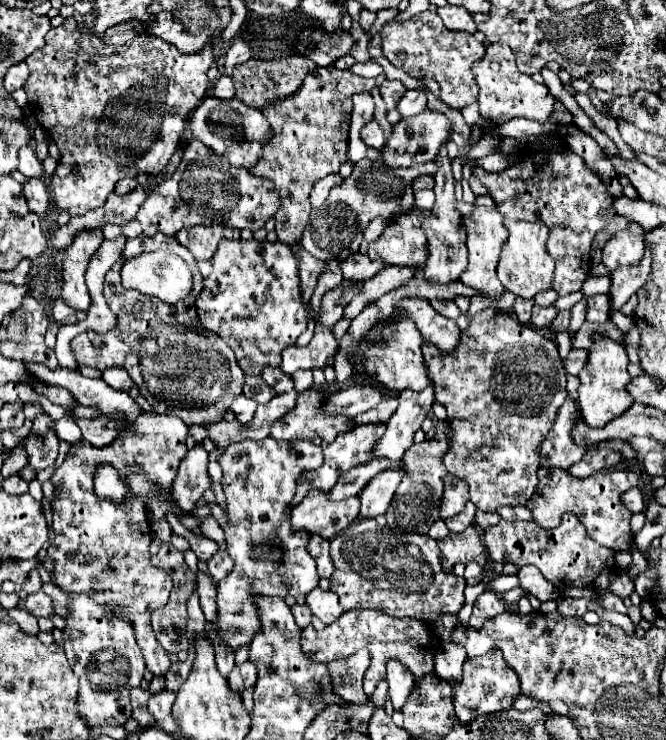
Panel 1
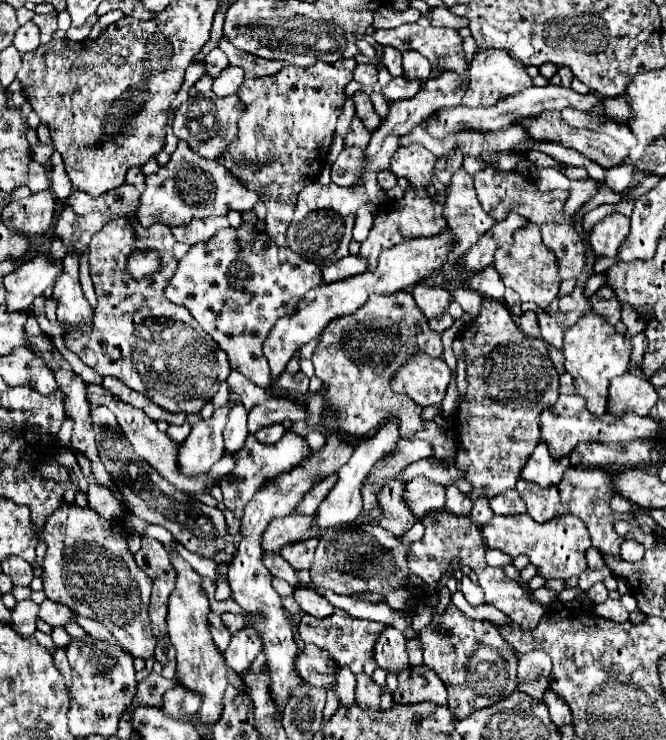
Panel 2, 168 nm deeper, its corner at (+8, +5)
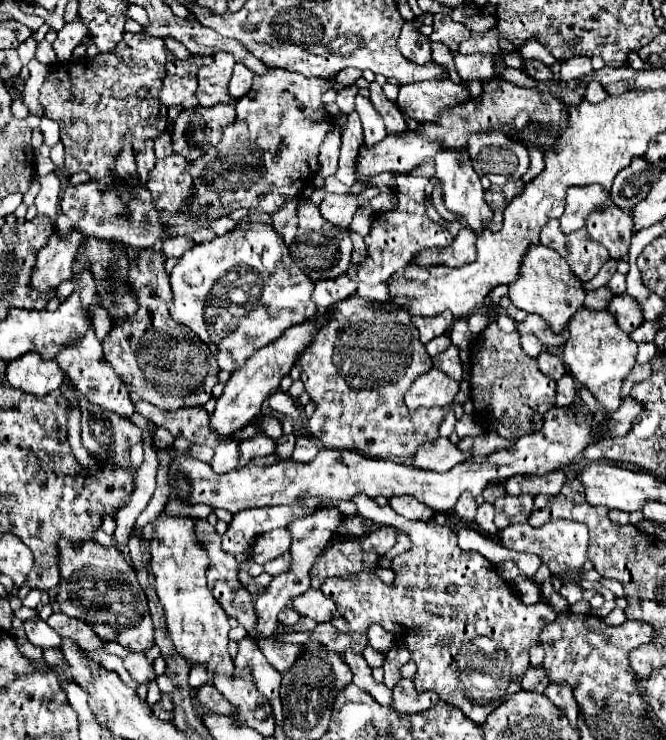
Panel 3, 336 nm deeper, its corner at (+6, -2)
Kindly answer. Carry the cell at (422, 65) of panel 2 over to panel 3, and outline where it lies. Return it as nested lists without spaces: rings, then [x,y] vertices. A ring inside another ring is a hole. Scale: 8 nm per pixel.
[[[418,18],[404,22],[398,38],[398,48],[408,60],[416,64],[426,64],[430,62],[430,38],[420,32],[420,26],[422,24]]]

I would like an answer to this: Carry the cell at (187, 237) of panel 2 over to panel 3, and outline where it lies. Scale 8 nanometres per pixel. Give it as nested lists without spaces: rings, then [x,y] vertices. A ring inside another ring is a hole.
[[[172,238],[162,244],[162,254],[164,258],[180,258],[188,248],[192,248],[196,242],[192,238]]]

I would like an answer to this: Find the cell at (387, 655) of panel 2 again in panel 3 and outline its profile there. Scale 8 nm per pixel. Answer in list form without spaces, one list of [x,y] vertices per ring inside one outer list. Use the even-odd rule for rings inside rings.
[[[372,624],[368,628],[366,636],[368,636],[368,644],[372,648],[376,648],[378,652],[388,652],[394,646],[394,636],[388,630],[384,630],[382,626],[378,626],[378,624]]]

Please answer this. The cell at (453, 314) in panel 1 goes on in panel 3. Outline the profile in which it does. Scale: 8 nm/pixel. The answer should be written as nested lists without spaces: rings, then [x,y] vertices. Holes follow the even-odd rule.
[[[442,334],[442,336],[438,336],[438,338],[434,338],[428,346],[426,346],[426,352],[434,358],[436,354],[440,354],[440,352],[444,352],[446,348],[450,346],[450,336],[448,334]]]

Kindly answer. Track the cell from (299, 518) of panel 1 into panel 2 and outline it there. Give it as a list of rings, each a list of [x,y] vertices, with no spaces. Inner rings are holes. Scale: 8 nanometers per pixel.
[[[290,513],[284,517],[276,517],[270,521],[268,529],[262,537],[262,549],[266,551],[280,551],[284,545],[292,541],[304,541],[316,537],[320,529],[314,527],[314,515],[300,515]]]

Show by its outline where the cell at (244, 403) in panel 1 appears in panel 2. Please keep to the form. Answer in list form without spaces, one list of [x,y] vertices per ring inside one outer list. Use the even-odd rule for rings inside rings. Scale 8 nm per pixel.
[[[242,403],[232,405],[232,409],[228,413],[228,423],[226,423],[226,429],[224,429],[224,449],[226,449],[226,453],[234,453],[234,451],[242,449],[242,445],[248,437],[246,419],[248,419],[248,411],[244,409],[244,405]]]

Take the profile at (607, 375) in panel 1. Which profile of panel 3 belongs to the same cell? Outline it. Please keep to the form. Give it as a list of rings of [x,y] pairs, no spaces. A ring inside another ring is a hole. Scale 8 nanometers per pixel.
[[[578,310],[568,322],[568,332],[570,336],[564,344],[564,362],[568,364],[568,370],[578,384],[590,388],[594,398],[608,412],[614,412],[622,402],[622,382],[636,364],[636,342],[618,328],[608,310]]]

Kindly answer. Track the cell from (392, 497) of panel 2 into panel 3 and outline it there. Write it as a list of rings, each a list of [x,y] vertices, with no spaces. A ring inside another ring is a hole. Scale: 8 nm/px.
[[[380,526],[378,530],[374,530],[370,536],[366,536],[364,540],[360,540],[362,544],[362,550],[368,552],[368,550],[376,550],[378,556],[386,554],[396,542],[396,530],[390,528],[390,526]]]

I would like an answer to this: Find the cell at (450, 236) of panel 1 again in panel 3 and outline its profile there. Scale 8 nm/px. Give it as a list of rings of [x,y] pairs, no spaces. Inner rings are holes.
[[[442,312],[440,316],[432,316],[432,318],[414,316],[412,322],[420,332],[422,344],[428,344],[432,338],[442,336],[442,334],[446,334],[450,330],[450,326],[454,324],[454,316],[452,316],[452,312]]]

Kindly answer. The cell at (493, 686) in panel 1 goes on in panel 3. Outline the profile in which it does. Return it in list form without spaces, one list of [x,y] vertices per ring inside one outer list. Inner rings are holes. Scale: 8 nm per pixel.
[[[400,516],[398,530],[404,530],[404,534],[410,536],[412,548],[410,548],[408,552],[404,552],[404,554],[400,554],[400,556],[394,558],[392,570],[394,570],[396,578],[394,578],[394,582],[392,582],[390,586],[382,584],[382,582],[376,578],[374,572],[360,572],[360,574],[352,574],[352,576],[348,576],[348,578],[326,578],[326,580],[322,582],[320,590],[322,590],[326,596],[330,596],[330,598],[334,600],[334,604],[336,604],[334,620],[330,620],[330,622],[332,622],[338,630],[342,630],[342,632],[366,632],[370,624],[382,624],[384,628],[388,628],[388,632],[392,632],[395,637],[399,638],[396,639],[397,641],[406,644],[406,648],[408,648],[408,652],[410,652],[410,660],[416,662],[418,672],[416,672],[416,676],[414,676],[414,686],[416,686],[418,692],[432,690],[432,692],[436,692],[436,694],[440,696],[440,700],[448,702],[448,704],[452,704],[452,706],[456,706],[456,708],[460,708],[474,724],[484,724],[486,718],[488,718],[488,714],[490,714],[494,708],[498,708],[498,704],[506,702],[514,692],[520,690],[520,682],[522,682],[524,672],[526,672],[526,668],[528,668],[528,650],[530,650],[532,646],[538,646],[538,644],[540,644],[540,632],[542,632],[542,628],[546,628],[548,624],[552,624],[552,622],[556,620],[556,612],[554,612],[554,608],[552,608],[550,604],[546,604],[546,602],[538,602],[538,604],[532,604],[532,606],[524,604],[524,602],[520,600],[520,596],[514,592],[512,584],[506,582],[506,580],[498,574],[498,570],[494,568],[494,564],[490,564],[490,562],[488,562],[482,554],[478,554],[478,552],[464,552],[464,550],[460,550],[458,538],[456,538],[456,534],[454,534],[448,526],[440,526],[440,524],[436,524],[436,522],[412,522],[412,520],[406,520],[406,518]],[[450,586],[454,586],[456,590],[454,590],[454,592],[448,592]],[[472,622],[474,622],[474,624],[472,624]],[[464,624],[466,624],[466,628],[464,628]],[[474,636],[490,636],[490,640],[478,638],[476,644],[472,644],[472,642],[474,642]],[[466,640],[472,640],[472,642],[466,644]],[[492,640],[498,640],[498,644],[496,644],[496,642],[492,644]],[[500,644],[502,644],[502,646],[500,646]]]

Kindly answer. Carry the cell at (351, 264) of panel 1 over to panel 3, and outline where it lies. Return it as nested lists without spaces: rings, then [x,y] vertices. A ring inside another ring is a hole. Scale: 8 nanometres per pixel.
[[[340,276],[340,278],[332,278],[332,280],[316,280],[314,286],[316,288],[312,292],[312,300],[318,306],[318,312],[356,294],[356,286],[354,286],[354,282],[348,280],[348,276]]]

